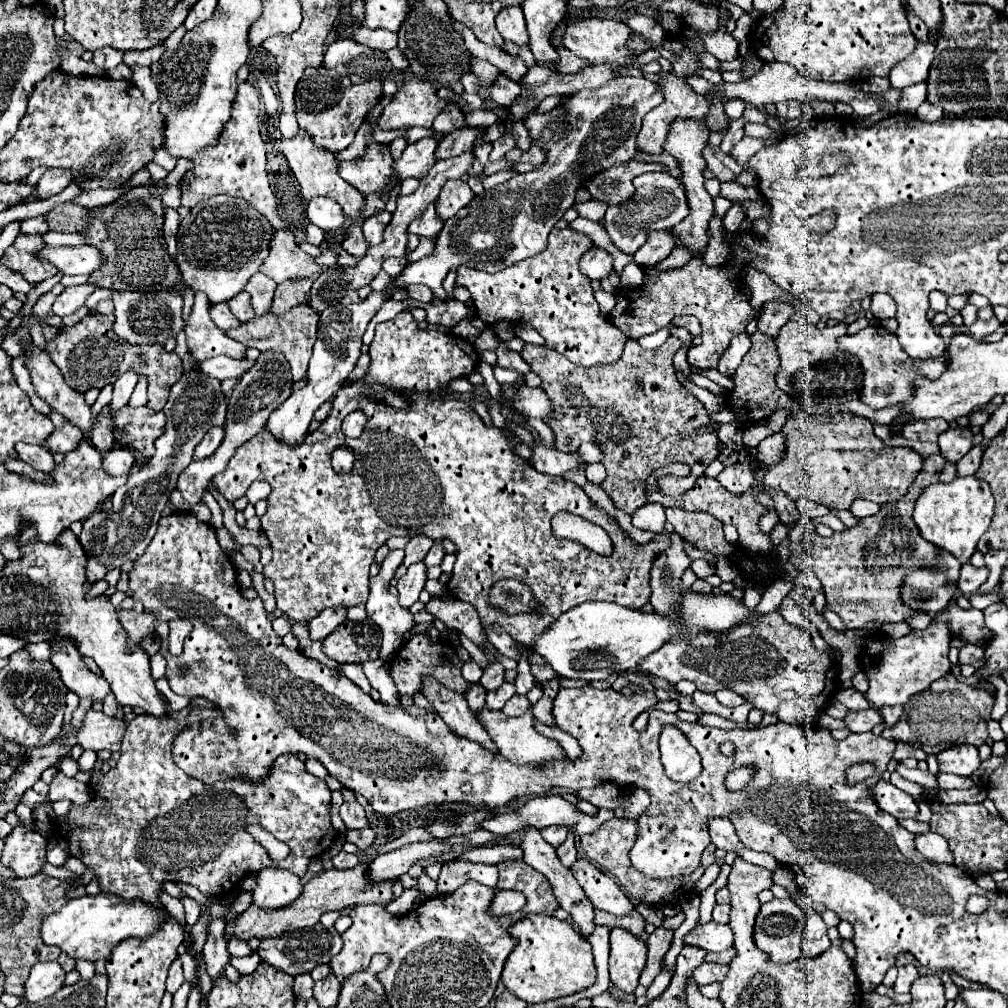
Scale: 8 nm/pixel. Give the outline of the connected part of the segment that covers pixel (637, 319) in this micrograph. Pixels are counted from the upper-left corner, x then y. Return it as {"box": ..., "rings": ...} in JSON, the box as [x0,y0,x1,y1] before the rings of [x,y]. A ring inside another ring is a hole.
{"box":[610,249,754,369],"rings":[[[732,249],[726,265],[708,267],[702,259],[692,259],[682,269],[668,269],[656,275],[654,285],[644,283],[638,291],[618,291],[618,305],[610,313],[612,325],[620,327],[626,337],[638,339],[640,335],[654,333],[658,329],[670,327],[670,321],[680,315],[694,315],[702,327],[702,343],[688,349],[688,363],[702,369],[712,369],[718,365],[720,353],[728,347],[730,339],[744,333],[748,321],[754,317],[750,301],[740,295],[740,265],[748,265],[748,253],[742,249]]]}

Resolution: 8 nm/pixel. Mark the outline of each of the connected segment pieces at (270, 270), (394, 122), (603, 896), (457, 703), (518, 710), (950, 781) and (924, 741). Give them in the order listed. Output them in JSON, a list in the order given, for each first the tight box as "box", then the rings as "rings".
[{"box":[260,229,320,283],"rings":[[[276,229],[272,237],[270,255],[266,257],[264,267],[260,267],[260,271],[270,279],[274,279],[276,283],[284,283],[312,277],[320,273],[320,267],[314,261],[314,257],[310,257],[300,249],[292,233]]]},{"box":[378,79,446,131],"rings":[[[410,79],[396,91],[392,103],[384,107],[378,125],[386,131],[406,129],[412,125],[430,129],[444,105],[446,101],[436,97],[436,89],[430,83]]]},{"box":[570,859,634,917],"rings":[[[578,859],[570,869],[596,909],[608,911],[618,917],[624,917],[634,911],[634,903],[624,895],[624,891],[614,883],[614,879],[604,875],[592,863]]]},{"box":[424,681,498,755],"rings":[[[424,681],[424,697],[432,703],[434,711],[444,719],[444,723],[458,735],[468,737],[474,743],[480,743],[486,751],[498,755],[498,749],[488,735],[488,731],[480,725],[476,715],[470,711],[464,697],[436,685],[436,681]]]},{"box":[502,695,532,717],"rings":[[[514,695],[514,697],[504,705],[502,711],[504,711],[508,717],[520,717],[520,715],[524,715],[530,707],[532,707],[532,705],[530,705],[530,701],[528,701],[524,695]]]},{"box":[936,773,974,789],"rings":[[[938,773],[936,781],[940,789],[970,789],[974,785],[970,777],[956,777],[956,775],[946,775],[946,773]]]},{"box":[882,673,994,755],"rings":[[[946,673],[928,689],[916,693],[916,697],[912,697],[912,701],[904,705],[904,717],[900,717],[894,727],[886,727],[882,731],[882,737],[904,741],[926,751],[928,755],[936,755],[942,749],[960,743],[980,747],[986,741],[986,713],[992,711],[992,705],[994,701],[988,691],[972,689],[970,685],[960,683],[952,673]]]}]

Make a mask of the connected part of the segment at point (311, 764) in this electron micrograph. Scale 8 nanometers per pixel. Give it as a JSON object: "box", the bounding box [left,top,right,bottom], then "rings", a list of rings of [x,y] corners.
{"box":[306,759,328,779],"rings":[[[306,759],[306,769],[308,769],[308,773],[312,773],[314,777],[318,777],[318,779],[326,779],[328,777],[328,771],[324,769],[324,765],[320,763],[320,761],[316,761],[316,759]]]}

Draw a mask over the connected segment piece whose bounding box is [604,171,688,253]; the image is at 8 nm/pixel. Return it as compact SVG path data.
M666 171L656 173L642 173L634 179L636 195L630 203L608 207L606 211L606 231L616 247L626 253L634 253L638 247L644 245L648 231L670 229L672 225L680 223L688 215L688 201L686 201L686 187L678 177L672 177Z

